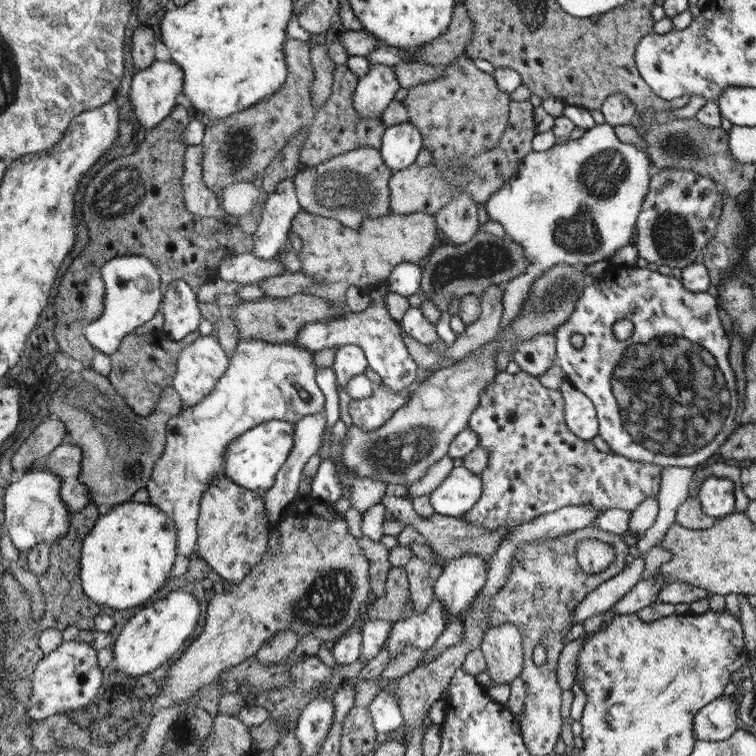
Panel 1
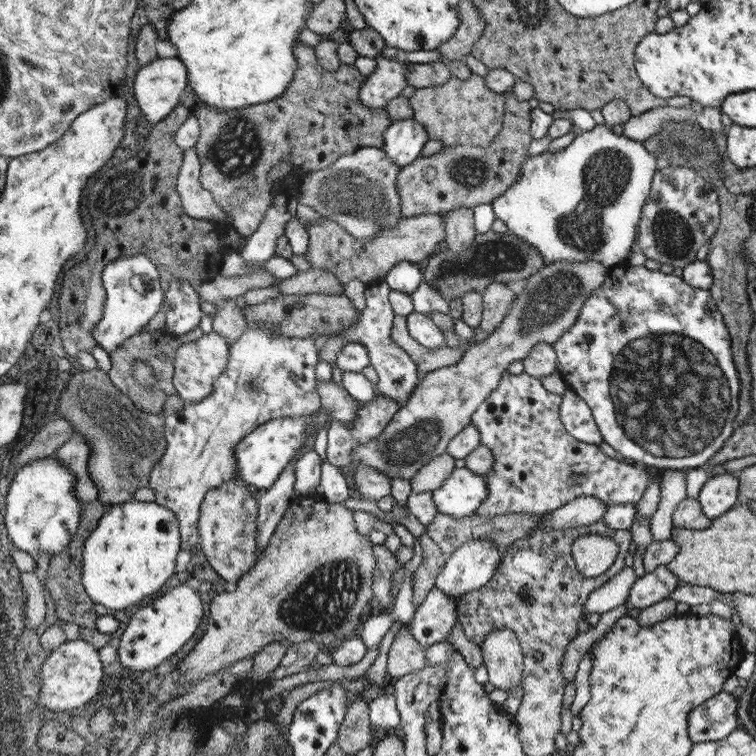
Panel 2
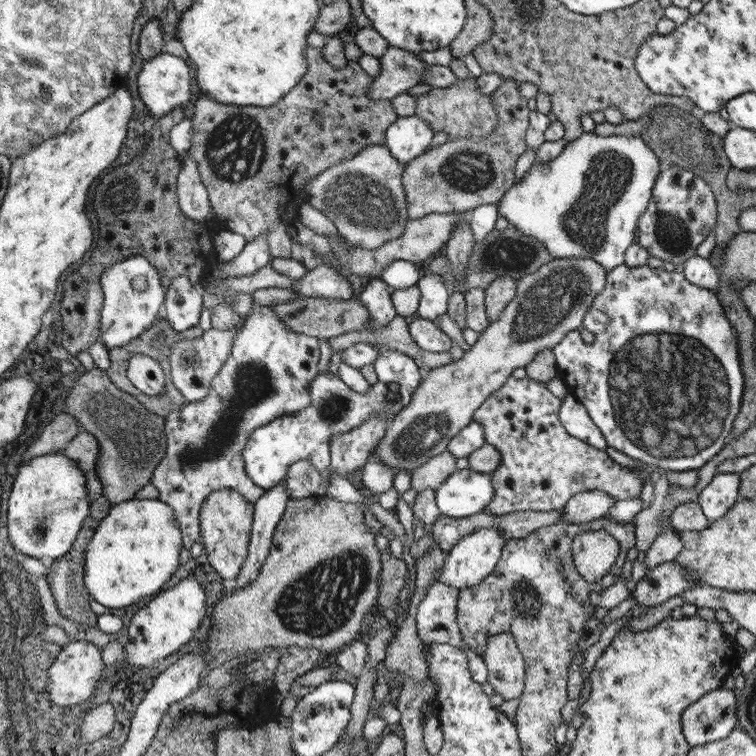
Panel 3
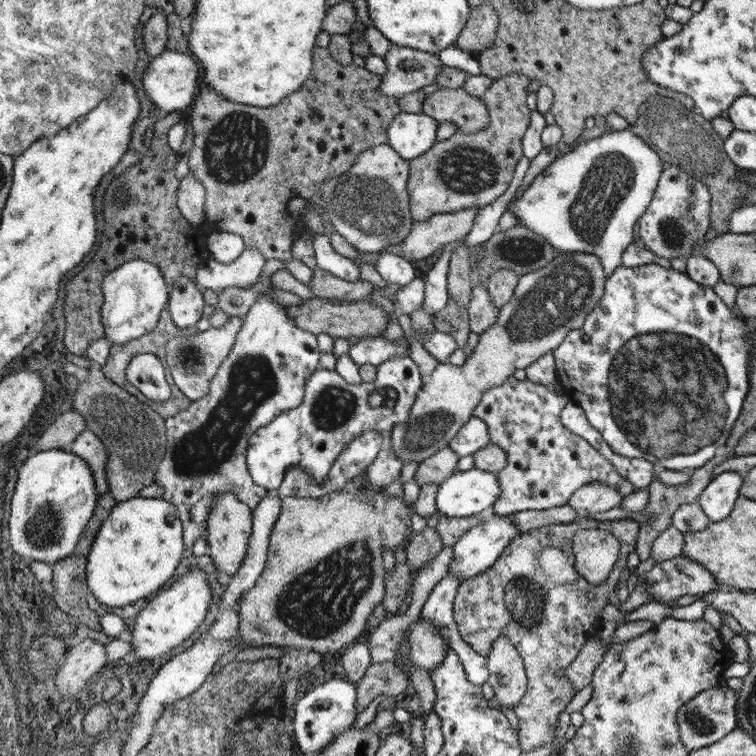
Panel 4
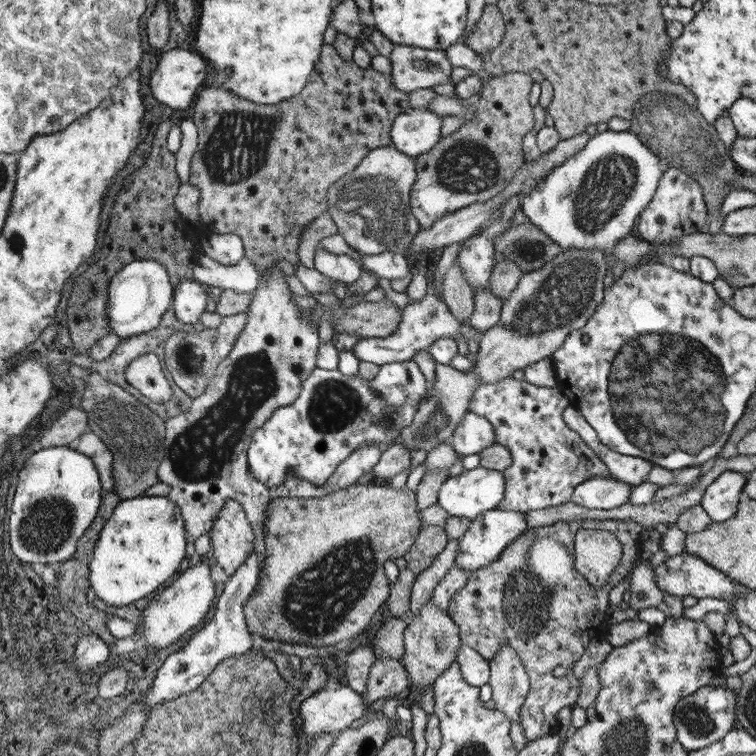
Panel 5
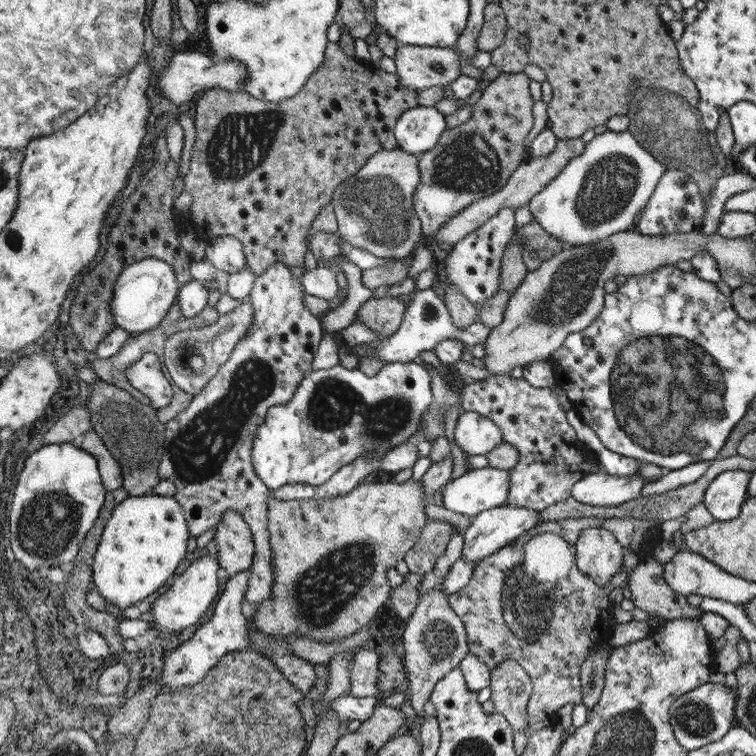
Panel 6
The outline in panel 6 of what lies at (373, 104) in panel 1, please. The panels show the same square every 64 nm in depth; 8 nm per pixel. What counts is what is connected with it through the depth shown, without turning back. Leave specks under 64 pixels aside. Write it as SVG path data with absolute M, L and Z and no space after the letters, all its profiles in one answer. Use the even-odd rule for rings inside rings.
M399 44L395 56L395 76L399 76L403 86L409 88L417 88L417 90L425 90L431 86L449 86L453 80L457 80L461 76L461 60L459 54L453 48L421 48L421 46L403 46Z

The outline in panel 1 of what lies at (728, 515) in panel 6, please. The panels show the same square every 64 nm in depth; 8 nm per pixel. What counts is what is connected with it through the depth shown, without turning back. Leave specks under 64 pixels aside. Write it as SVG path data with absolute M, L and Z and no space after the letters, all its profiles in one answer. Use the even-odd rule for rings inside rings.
M709 476L699 488L699 504L707 518L721 518L735 512L735 484L727 478Z

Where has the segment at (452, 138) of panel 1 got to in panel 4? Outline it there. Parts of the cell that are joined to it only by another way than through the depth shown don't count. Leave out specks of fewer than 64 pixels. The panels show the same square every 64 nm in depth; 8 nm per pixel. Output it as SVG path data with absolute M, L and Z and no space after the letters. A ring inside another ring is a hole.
M463 88L457 90L439 90L425 96L423 110L427 116L437 122L449 120L459 126L457 132L477 132L489 124L487 106L483 100L469 96Z

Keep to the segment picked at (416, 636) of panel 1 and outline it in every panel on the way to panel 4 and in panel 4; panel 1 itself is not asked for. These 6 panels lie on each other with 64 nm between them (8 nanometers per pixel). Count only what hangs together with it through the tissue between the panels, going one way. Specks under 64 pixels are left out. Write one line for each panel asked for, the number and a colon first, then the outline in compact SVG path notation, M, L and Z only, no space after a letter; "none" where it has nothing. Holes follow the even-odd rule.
2: M437 586L431 588L423 604L415 610L411 620L413 638L429 648L439 642L447 642L453 626L457 622L457 600L451 594L441 592Z
3: M437 582L435 586L431 586L431 588L427 590L427 594L423 596L423 600L419 602L417 610L415 610L415 614L417 614L417 616L415 616L417 634L419 634L419 638L423 638L423 640L431 640L431 642L435 642L435 644L451 644L453 648L461 650L461 654L467 658L467 670L469 670L471 680L481 686L481 684L487 680L489 672L487 672L487 666L485 666L483 656L475 654L475 650L471 650L471 648L463 642L463 638L461 638L461 630L459 630L459 626L457 626L457 608L455 608L457 598L459 598L459 590L457 590L455 586L451 586L451 584L447 584L447 582Z
4: M447 574L439 584L435 584L435 588L431 590L429 598L423 604L423 612L421 616L431 618L433 622L437 622L443 628L443 634L449 638L451 650L457 654L457 658L463 664L463 672L465 678L475 684L481 686L483 682L489 680L489 670L487 670L487 658L477 654L457 632L457 624L455 624L455 616L453 616L453 602L457 596L457 588L461 586L463 578L457 574Z

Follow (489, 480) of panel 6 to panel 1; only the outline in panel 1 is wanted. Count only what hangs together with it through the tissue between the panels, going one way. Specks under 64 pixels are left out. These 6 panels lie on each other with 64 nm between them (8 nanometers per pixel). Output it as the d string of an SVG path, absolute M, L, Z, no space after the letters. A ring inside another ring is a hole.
M463 466L453 468L449 476L429 494L429 502L435 514L465 516L483 496L483 478L471 474Z

